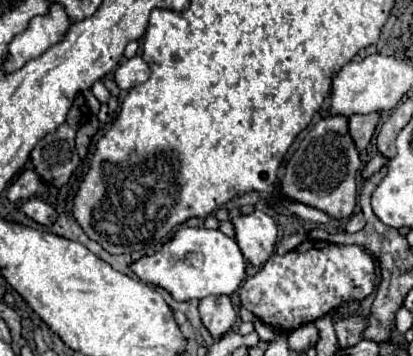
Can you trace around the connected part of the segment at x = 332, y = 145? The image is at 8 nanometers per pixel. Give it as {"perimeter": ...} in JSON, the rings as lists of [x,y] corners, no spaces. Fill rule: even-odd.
{"perimeter":[[[325,116],[307,134],[301,136],[297,150],[293,152],[287,172],[279,182],[281,192],[303,204],[315,206],[327,212],[331,218],[345,220],[353,214],[357,202],[357,172],[361,168],[359,150],[355,148],[345,116]]]}

